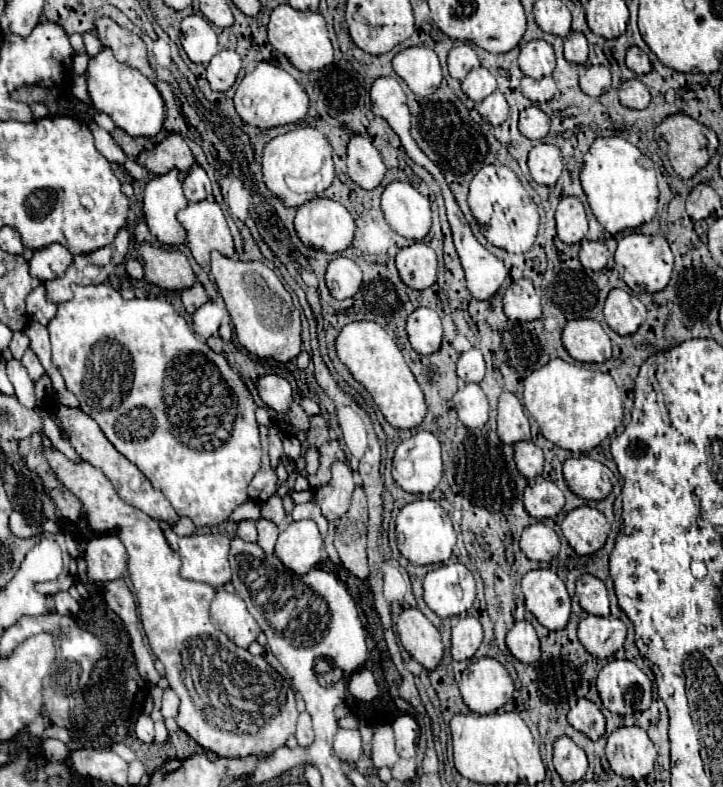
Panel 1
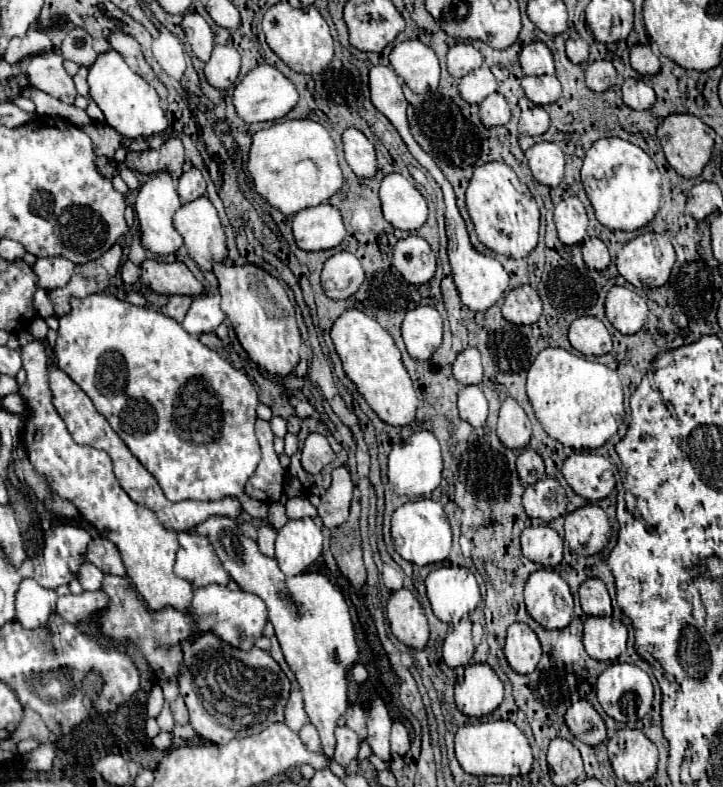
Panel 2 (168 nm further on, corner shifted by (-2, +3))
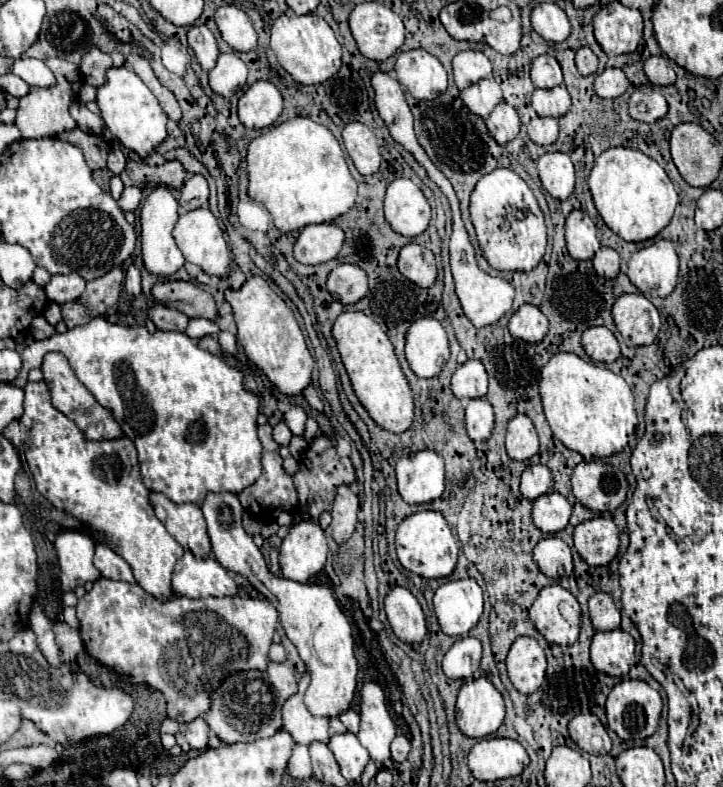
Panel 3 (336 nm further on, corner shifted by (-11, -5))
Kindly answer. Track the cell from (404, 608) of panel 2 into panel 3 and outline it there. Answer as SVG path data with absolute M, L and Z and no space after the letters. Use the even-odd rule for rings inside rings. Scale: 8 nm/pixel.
M392 587L384 597L384 611L394 635L406 643L420 643L428 629L420 603L404 587Z

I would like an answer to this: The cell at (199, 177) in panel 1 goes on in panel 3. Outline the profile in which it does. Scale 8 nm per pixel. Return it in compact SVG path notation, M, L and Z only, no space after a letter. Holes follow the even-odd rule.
M190 175L180 189L178 203L184 211L192 211L208 205L208 183L202 175Z

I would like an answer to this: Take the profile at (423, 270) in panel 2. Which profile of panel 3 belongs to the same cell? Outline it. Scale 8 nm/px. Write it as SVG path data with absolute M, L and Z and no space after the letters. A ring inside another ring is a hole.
M408 243L400 249L398 269L406 279L416 283L418 287L430 287L436 281L434 255L430 249L418 243Z

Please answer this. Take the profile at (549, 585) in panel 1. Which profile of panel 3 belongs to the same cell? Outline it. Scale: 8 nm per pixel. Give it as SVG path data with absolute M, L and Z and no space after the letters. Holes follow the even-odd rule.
M548 585L530 607L530 619L548 643L572 645L580 633L580 605L576 597L560 587Z

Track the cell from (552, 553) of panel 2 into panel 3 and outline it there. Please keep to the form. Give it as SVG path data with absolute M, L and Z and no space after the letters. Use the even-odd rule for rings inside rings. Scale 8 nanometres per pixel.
M544 537L534 547L534 561L538 563L540 571L550 579L570 577L574 571L572 565L572 551L570 547L558 537Z

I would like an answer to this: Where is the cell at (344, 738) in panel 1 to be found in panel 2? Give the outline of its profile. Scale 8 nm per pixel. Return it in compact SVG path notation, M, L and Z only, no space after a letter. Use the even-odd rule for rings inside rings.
M337 727L335 729L337 747L335 747L335 761L343 767L347 767L353 759L357 759L359 753L359 737L349 727Z

